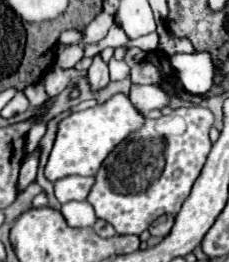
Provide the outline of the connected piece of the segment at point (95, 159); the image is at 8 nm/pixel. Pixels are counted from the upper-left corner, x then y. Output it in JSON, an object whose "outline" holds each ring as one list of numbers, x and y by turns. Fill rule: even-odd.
{"outline":[[117,94,105,104,87,108,83,112,73,112,59,124,57,140,51,150,49,162,45,166,45,176,51,182,57,182,65,176,77,174,77,176,95,176,101,168,103,160,111,154,111,150,125,140,131,132,139,130,143,126,143,116,133,108,127,96]]}

